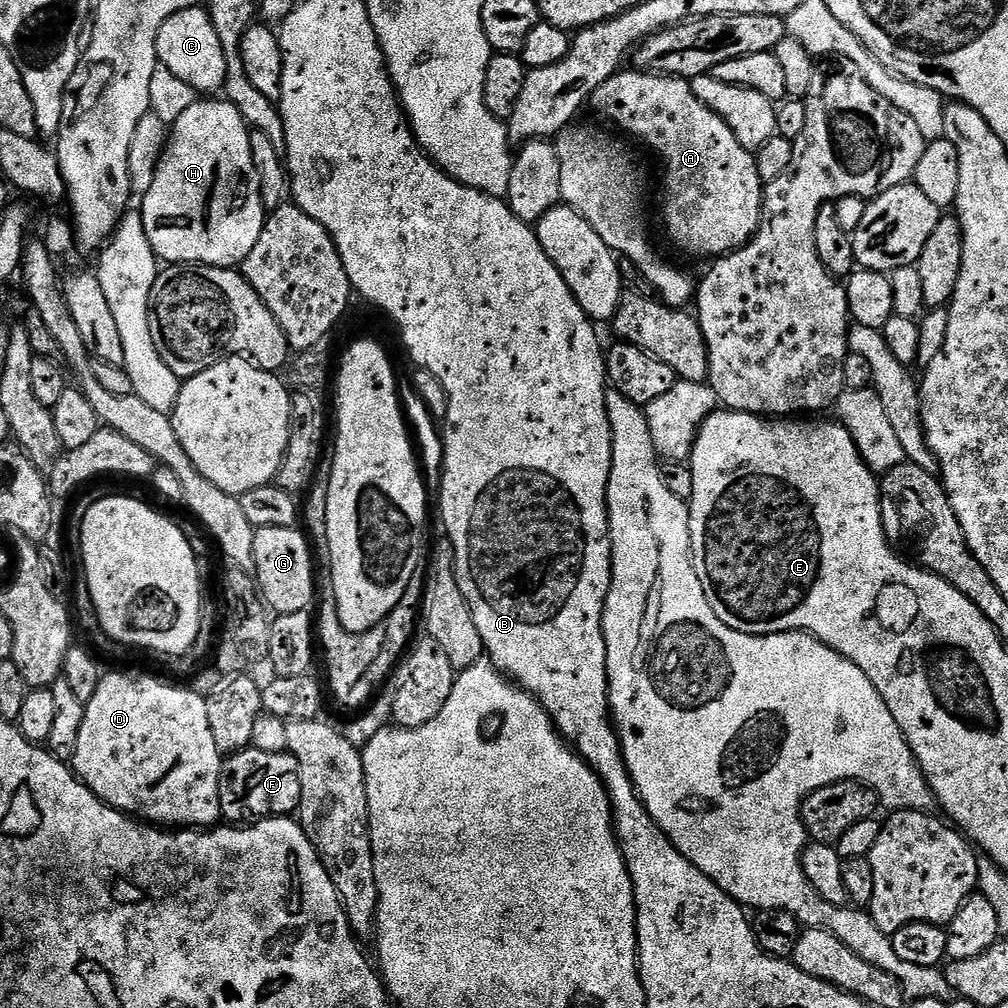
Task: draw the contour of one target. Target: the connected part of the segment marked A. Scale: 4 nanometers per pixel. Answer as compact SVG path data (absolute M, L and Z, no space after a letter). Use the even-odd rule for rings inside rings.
M621 70L602 82L602 86L594 90L590 108L617 124L622 131L629 132L634 139L641 140L664 163L664 224L668 227L669 238L692 256L719 258L742 247L758 230L764 209L765 181L758 174L755 155L734 138L734 130L730 130L714 110L698 102L687 79L631 71Z

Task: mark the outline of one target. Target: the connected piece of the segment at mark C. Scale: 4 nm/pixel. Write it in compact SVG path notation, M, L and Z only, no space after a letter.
M203 7L187 8L170 18L158 30L156 39L156 59L170 74L182 78L200 94L216 94L228 81L226 78L226 54L214 30L214 22Z

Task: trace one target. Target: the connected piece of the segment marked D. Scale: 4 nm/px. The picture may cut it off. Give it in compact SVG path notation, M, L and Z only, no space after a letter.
M108 670L98 682L98 690L94 690L94 698L90 698L85 703L82 730L78 730L78 742L70 757L70 767L98 798L102 798L107 804L120 809L125 814L131 814L153 826L171 826L176 830L195 826L197 829L207 830L219 825L222 820L222 798L218 798L218 782L224 761L225 757L218 750L218 742L214 742L214 733L210 731L210 717L206 715L206 699L196 691L195 687L183 688L180 684L167 684L156 676L135 676L132 672Z

